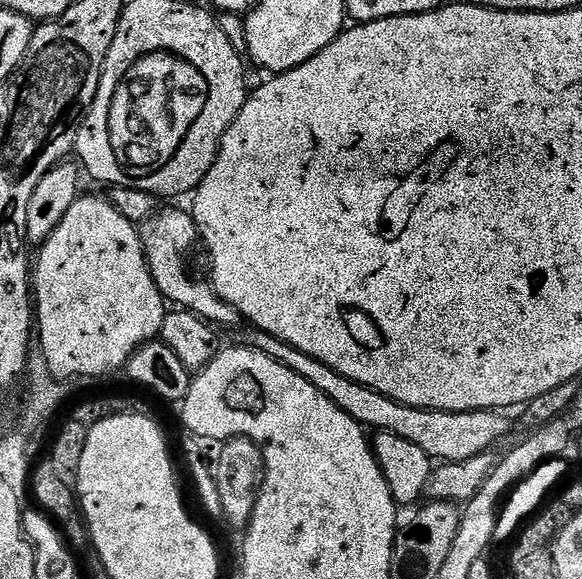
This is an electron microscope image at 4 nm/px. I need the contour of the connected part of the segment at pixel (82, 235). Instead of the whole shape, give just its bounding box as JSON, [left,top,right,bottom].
[34,194,166,382]

